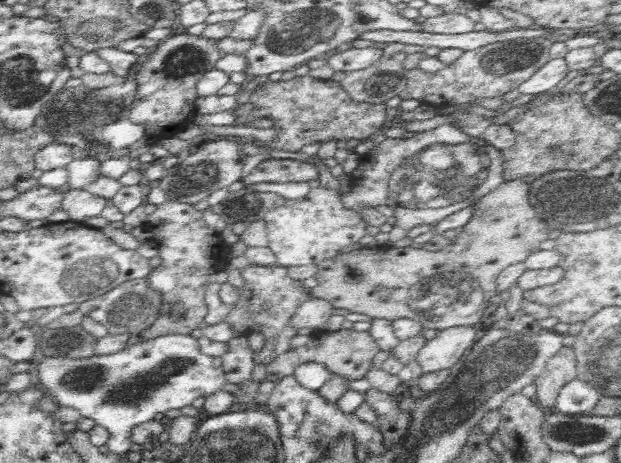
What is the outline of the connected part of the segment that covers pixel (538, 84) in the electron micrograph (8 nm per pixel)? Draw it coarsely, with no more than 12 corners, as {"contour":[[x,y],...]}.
{"contour":[[552,57],[518,89],[544,93],[566,79],[565,58]]}

